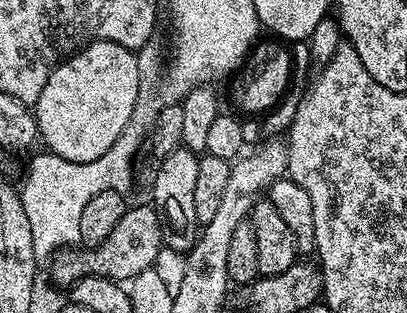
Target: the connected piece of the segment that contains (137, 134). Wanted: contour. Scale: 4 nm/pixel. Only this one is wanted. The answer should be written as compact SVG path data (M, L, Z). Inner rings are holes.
M145 91L141 100L134 106L134 114L130 118L126 130L122 130L122 134L118 134L118 142L114 142L114 146L110 146L110 150L106 150L106 154L102 154L102 158L94 158L94 162L72 164L47 150L40 150L40 153L29 162L28 173L24 176L24 188L21 187L19 193L22 206L26 210L26 219L30 221L30 234L34 238L34 254L37 261L47 261L55 256L59 249L81 243L80 219L82 218L82 210L86 207L86 202L90 202L90 198L94 198L94 194L102 194L102 190L114 190L122 193L129 191L128 187L132 184L132 159L135 158L136 151L139 150L143 142L145 145L150 125L156 119L156 114L161 107L161 101L156 101L155 94Z

